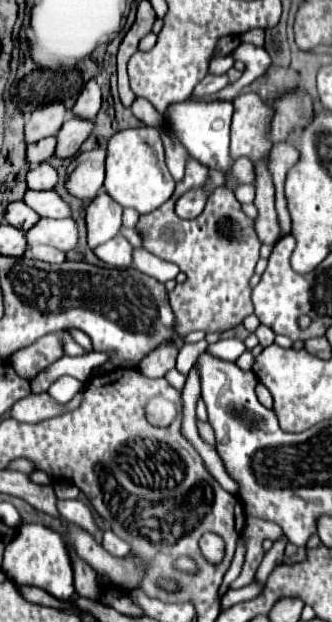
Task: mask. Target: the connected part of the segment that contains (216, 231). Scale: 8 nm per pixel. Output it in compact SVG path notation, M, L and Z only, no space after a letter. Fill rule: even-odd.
M192 158L186 164L184 180L176 184L172 198L158 210L140 216L136 224L144 248L154 256L180 266L180 270L188 276L184 284L176 284L176 288L170 292L170 306L176 314L178 334L184 336L194 330L230 330L254 312L250 298L250 278L254 276L254 268L260 258L260 240L254 230L254 220L242 212L242 206L234 198L232 190L228 190L226 186L214 188L206 200L206 208L194 220L180 220L174 212L176 198L192 188L202 188L206 182L208 168ZM148 230L162 232L150 234Z

